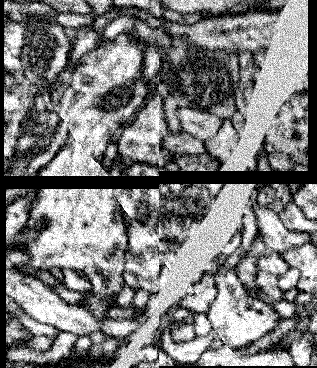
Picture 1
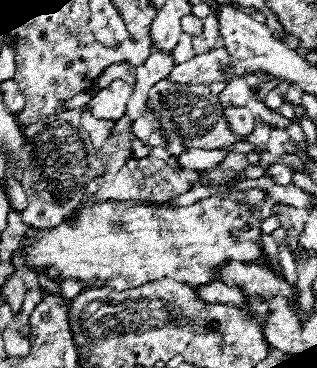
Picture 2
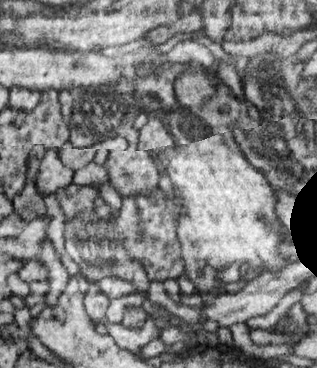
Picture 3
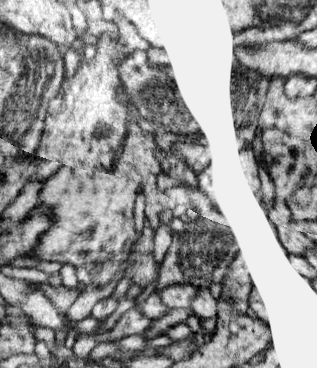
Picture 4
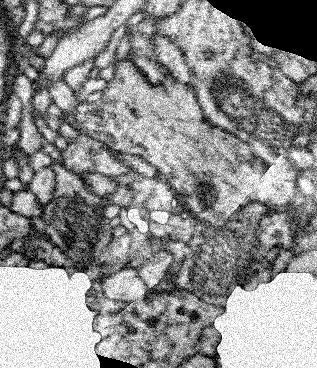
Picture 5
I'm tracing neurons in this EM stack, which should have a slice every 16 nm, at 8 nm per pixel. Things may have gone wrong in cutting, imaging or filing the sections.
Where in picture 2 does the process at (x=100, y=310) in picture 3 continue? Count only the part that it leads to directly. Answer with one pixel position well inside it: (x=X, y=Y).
(x=235, y=93)

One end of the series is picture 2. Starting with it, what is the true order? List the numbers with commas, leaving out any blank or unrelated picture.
2, 4, 5, 1, 3

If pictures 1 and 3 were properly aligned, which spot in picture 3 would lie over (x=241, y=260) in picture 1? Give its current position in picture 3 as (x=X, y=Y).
(x=64, y=268)

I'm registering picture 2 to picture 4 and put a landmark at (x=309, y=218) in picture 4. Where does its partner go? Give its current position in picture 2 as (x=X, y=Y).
(x=121, y=23)

